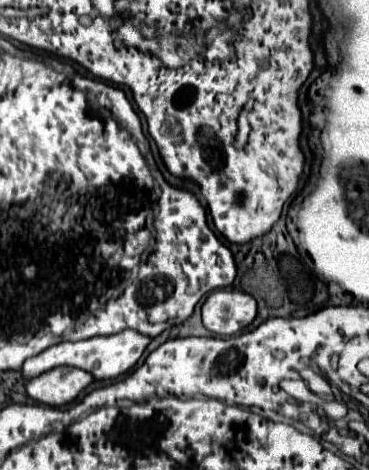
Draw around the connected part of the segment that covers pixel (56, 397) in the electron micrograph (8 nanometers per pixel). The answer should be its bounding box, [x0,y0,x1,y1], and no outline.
[27,366,93,406]

